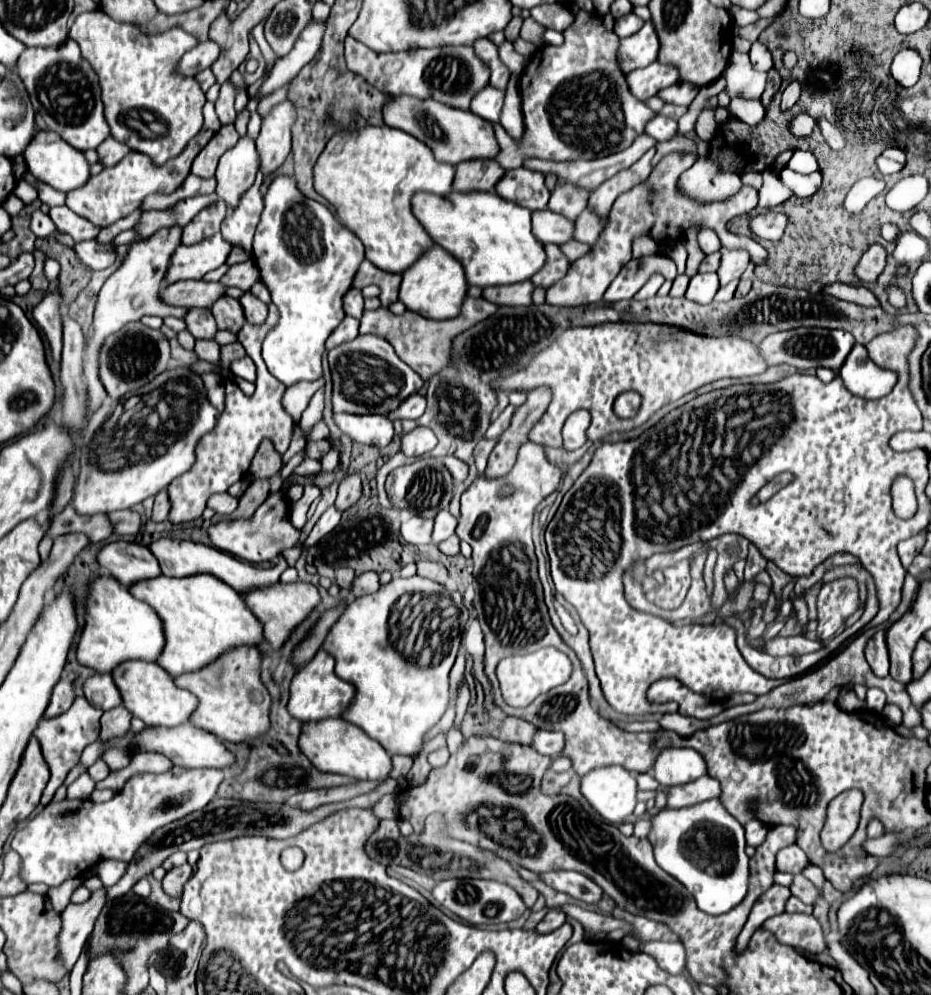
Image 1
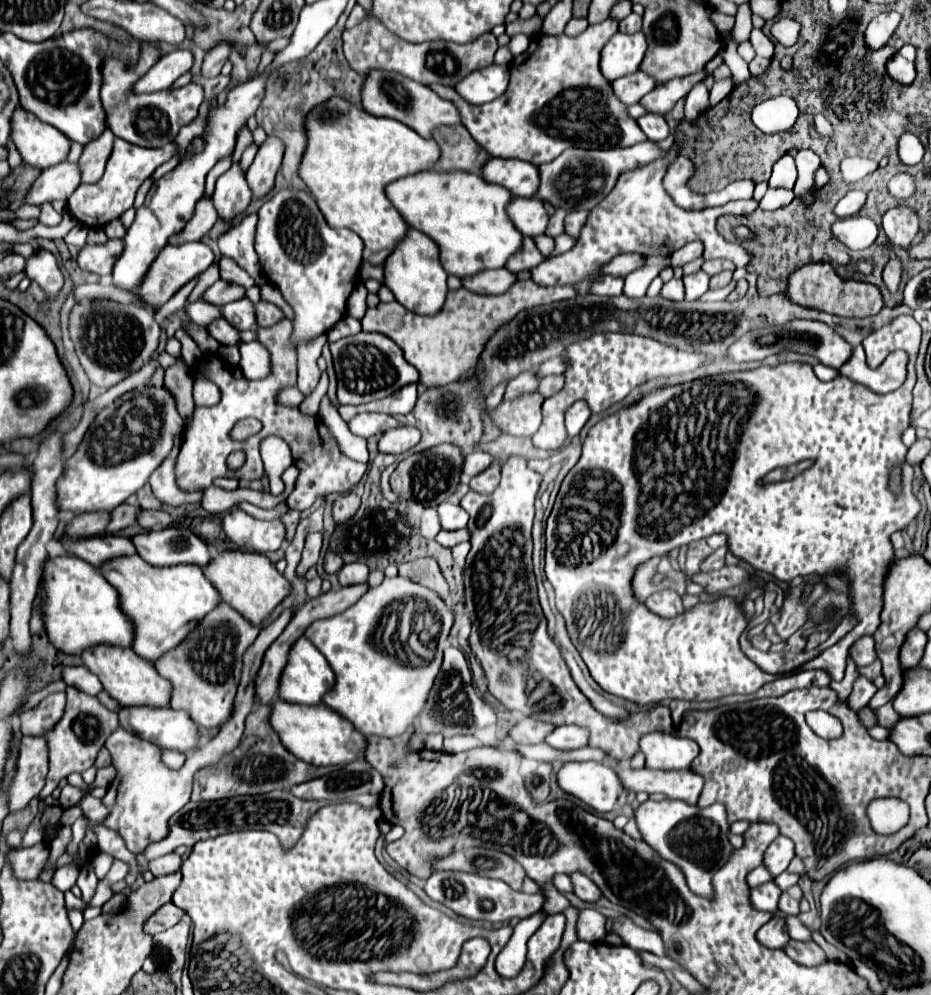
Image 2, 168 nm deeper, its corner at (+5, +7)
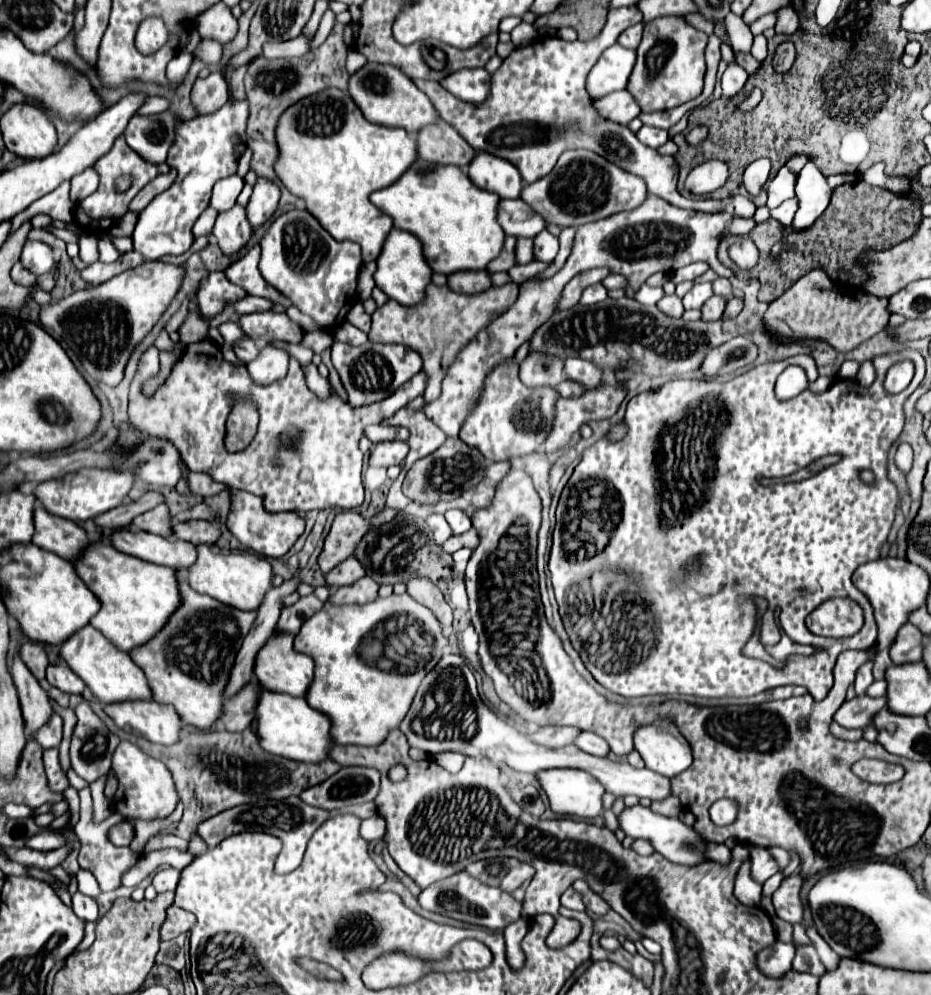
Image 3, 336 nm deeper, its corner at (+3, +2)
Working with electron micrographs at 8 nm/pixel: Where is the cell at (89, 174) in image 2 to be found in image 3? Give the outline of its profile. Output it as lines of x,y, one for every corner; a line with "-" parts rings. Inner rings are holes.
88,167
86,171
74,175
70,183
72,183
70,199
72,199
74,203
78,203
80,199
84,199
86,195
92,195
92,193
98,189
100,177
98,177
98,171
96,171
94,167

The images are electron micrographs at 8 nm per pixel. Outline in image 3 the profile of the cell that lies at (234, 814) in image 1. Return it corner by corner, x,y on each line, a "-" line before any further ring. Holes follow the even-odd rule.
288,797
282,801
256,801
256,803
248,803
248,805
238,805
232,807
228,811
222,811
206,821
202,821
196,827
196,835
202,837
202,841
212,849
216,847
220,841
224,841
230,835
236,833
244,833
244,831
258,831
258,833
270,833
278,839
282,839
282,853
280,853
280,865
276,865
278,873
290,873
294,871
300,863
302,863
302,855
306,851
306,843
312,837
312,833
330,817
330,811
322,811
318,807
310,807
306,803
302,803
300,797

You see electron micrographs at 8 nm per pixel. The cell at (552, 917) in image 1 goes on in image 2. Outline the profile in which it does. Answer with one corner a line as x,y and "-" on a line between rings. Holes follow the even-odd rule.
536,912
514,926
514,932
504,946
504,950
496,958
496,970
504,978
514,978
522,970
526,962
526,942
538,930
540,922
544,922
544,912

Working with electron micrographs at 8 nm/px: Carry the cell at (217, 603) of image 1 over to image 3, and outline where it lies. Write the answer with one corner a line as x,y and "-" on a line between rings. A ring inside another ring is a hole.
112,545
86,551
86,555
82,555
82,563
76,563
76,571
102,601
102,609
90,625
102,631
118,649
126,653
154,639
164,629
168,619
182,607
180,583
174,569
130,557
116,551

